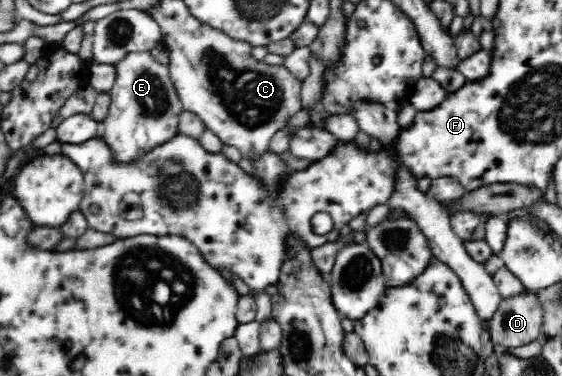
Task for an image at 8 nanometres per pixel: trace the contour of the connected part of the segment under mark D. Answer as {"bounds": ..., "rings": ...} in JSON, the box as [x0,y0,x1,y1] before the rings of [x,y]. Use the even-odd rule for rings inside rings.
{"bounds":[489,290,543,348],"rings":[[[526,290],[503,299],[489,322],[490,338],[496,346],[517,348],[529,345],[541,335],[543,309],[535,292]]]}

